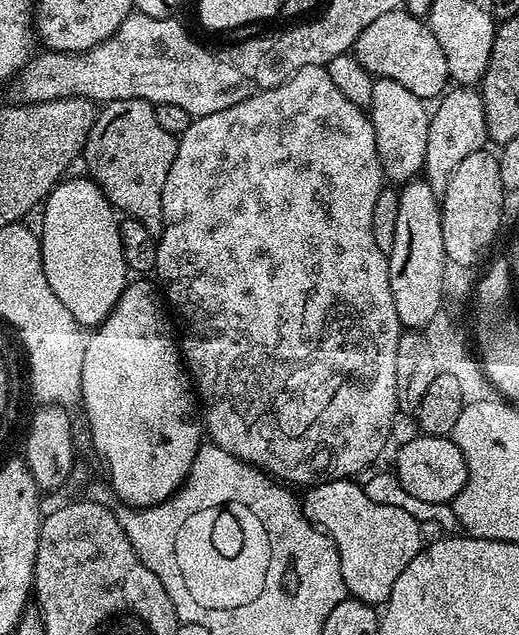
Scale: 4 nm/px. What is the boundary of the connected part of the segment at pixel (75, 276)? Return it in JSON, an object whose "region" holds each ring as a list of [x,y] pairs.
{"region":[[[86,175],[64,178],[52,188],[42,205],[43,232],[38,233],[41,246],[45,276],[54,294],[60,298],[62,305],[73,314],[73,318],[84,329],[94,330],[113,310],[119,301],[119,295],[127,289],[129,269],[125,254],[121,254],[120,217],[115,207],[105,198],[105,194],[95,185],[95,181]]]}

